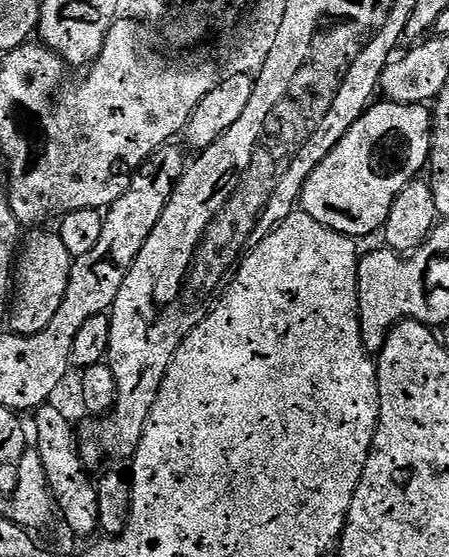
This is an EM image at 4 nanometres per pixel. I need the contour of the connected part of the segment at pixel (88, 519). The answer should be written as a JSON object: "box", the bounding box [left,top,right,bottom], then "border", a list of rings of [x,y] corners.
{"box":[34,404,99,538],"border":[[[50,404],[35,410],[34,419],[38,425],[35,448],[42,457],[43,471],[47,475],[48,488],[52,492],[55,508],[59,513],[61,511],[67,527],[76,536],[91,538],[99,530],[97,489],[80,457],[75,426]]]}

